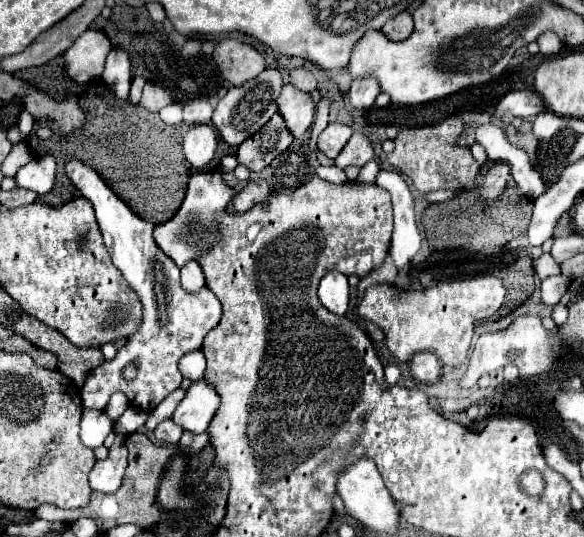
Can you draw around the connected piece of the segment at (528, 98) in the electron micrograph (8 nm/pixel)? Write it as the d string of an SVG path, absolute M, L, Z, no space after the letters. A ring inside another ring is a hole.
M523 90L523 92L509 92L493 110L493 118L501 120L505 116L505 112L519 116L519 118L533 118L539 112L543 112L545 106L539 98L539 94L535 94L533 90Z

